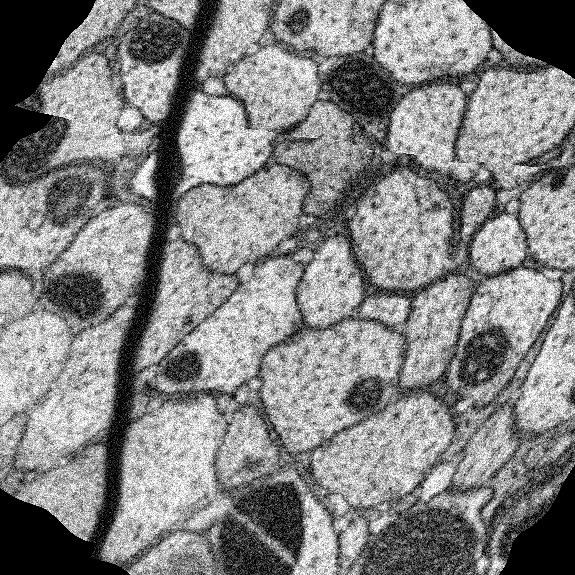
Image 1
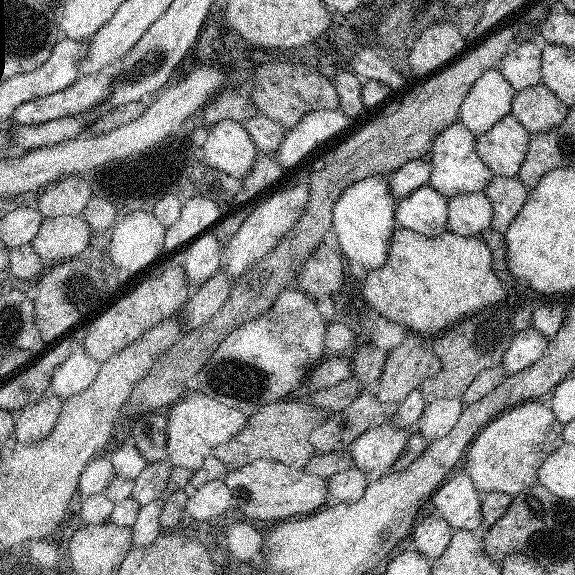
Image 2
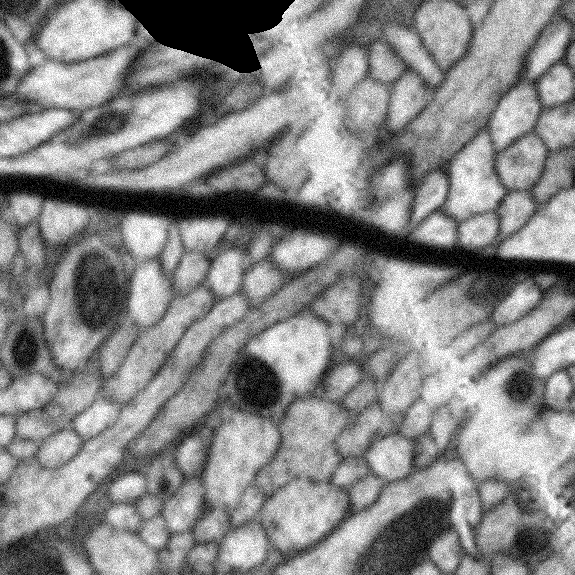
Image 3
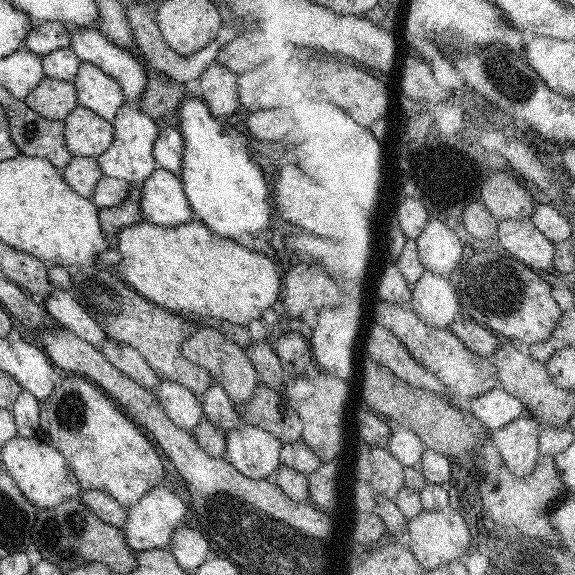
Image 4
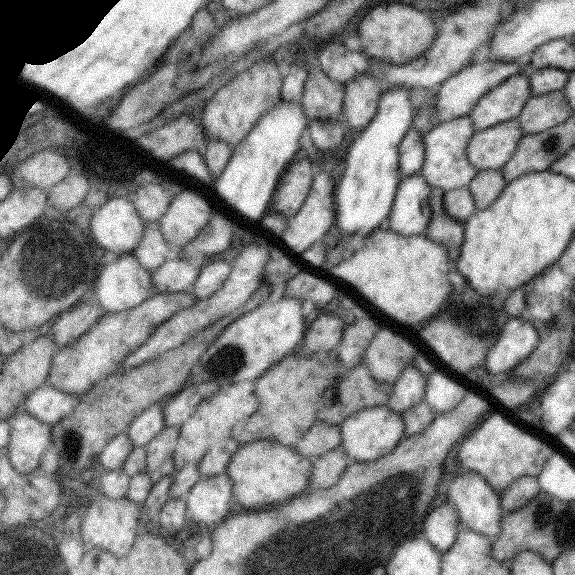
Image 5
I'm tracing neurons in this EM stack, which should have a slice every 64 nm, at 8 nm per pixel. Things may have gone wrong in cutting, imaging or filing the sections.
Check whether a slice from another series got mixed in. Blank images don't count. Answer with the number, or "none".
1

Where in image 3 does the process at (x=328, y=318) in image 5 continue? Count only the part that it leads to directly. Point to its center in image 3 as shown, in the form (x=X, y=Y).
(x=347, y=375)

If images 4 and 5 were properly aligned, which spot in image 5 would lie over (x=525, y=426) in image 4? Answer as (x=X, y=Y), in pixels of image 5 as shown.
(x=22, y=419)

